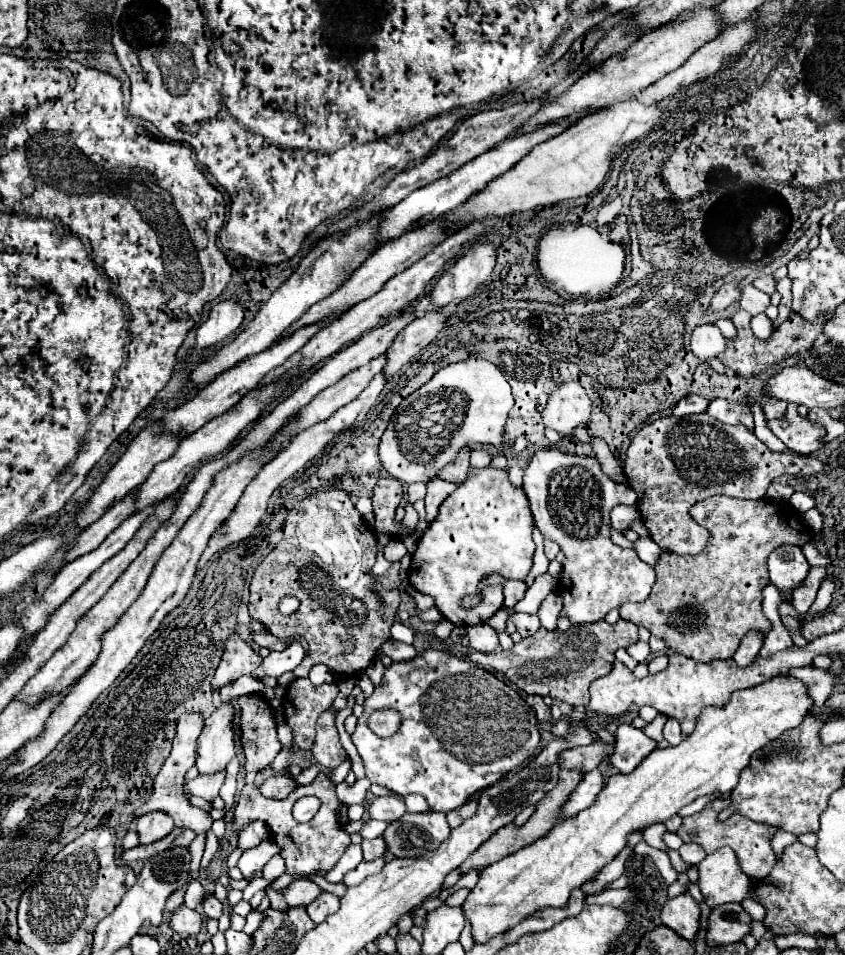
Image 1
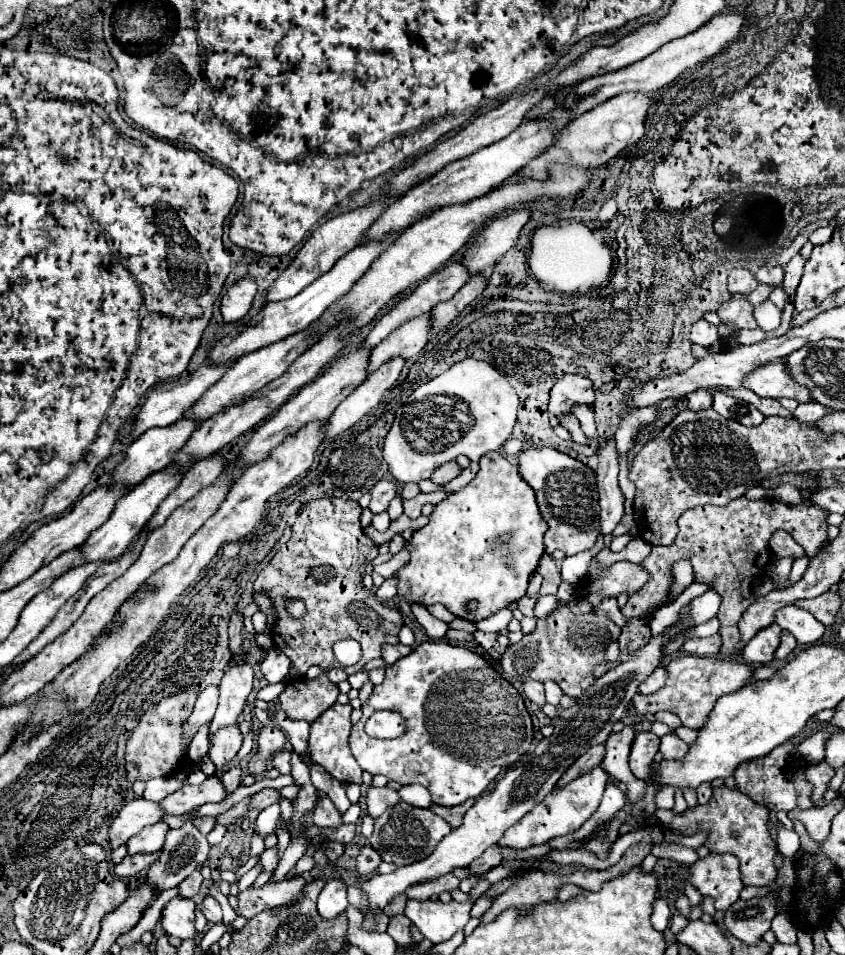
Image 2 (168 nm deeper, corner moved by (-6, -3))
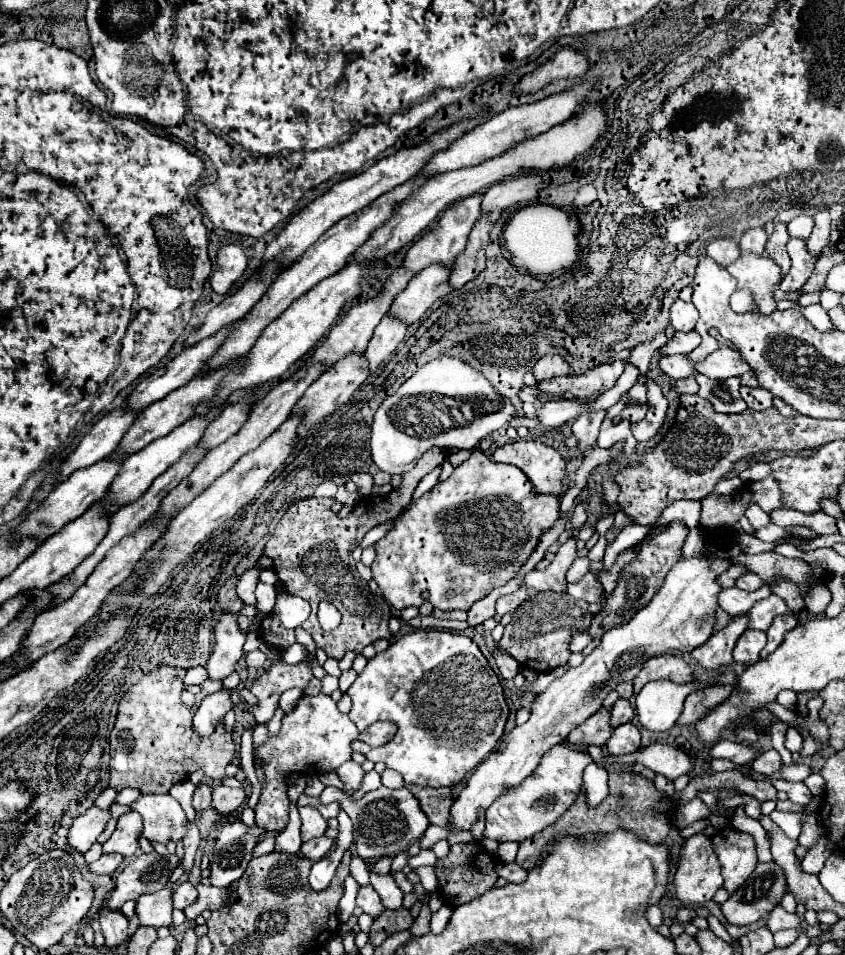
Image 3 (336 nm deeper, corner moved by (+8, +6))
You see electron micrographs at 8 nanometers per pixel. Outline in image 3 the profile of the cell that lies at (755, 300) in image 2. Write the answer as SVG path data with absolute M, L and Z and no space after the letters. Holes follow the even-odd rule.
M766 250L762 254L744 252L726 270L736 278L736 290L748 288L752 292L754 312L768 316L776 310L774 288L782 282L782 270Z

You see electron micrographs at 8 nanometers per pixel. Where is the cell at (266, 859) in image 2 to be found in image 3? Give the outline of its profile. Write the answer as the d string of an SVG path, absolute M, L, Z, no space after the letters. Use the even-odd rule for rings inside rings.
M326 694L316 696L302 696L292 712L286 712L282 718L280 732L276 736L268 736L260 746L254 750L254 760L260 762L266 786L262 788L260 800L254 808L256 812L256 824L262 824L262 828L282 832L288 824L288 784L286 776L290 774L302 774L302 776L320 776L324 772L336 770L338 764L350 760L352 754L352 740L358 738L358 728L352 724L352 720L342 714L336 706L336 702Z

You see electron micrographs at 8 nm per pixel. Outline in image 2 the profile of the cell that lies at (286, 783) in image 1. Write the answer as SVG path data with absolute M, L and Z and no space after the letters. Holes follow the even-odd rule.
M262 789L260 793L252 795L250 807L252 807L252 809L258 809L258 811L262 811L262 809L270 807L272 803L278 803L280 799L282 799L282 797L280 797L280 791L278 791L278 789Z

